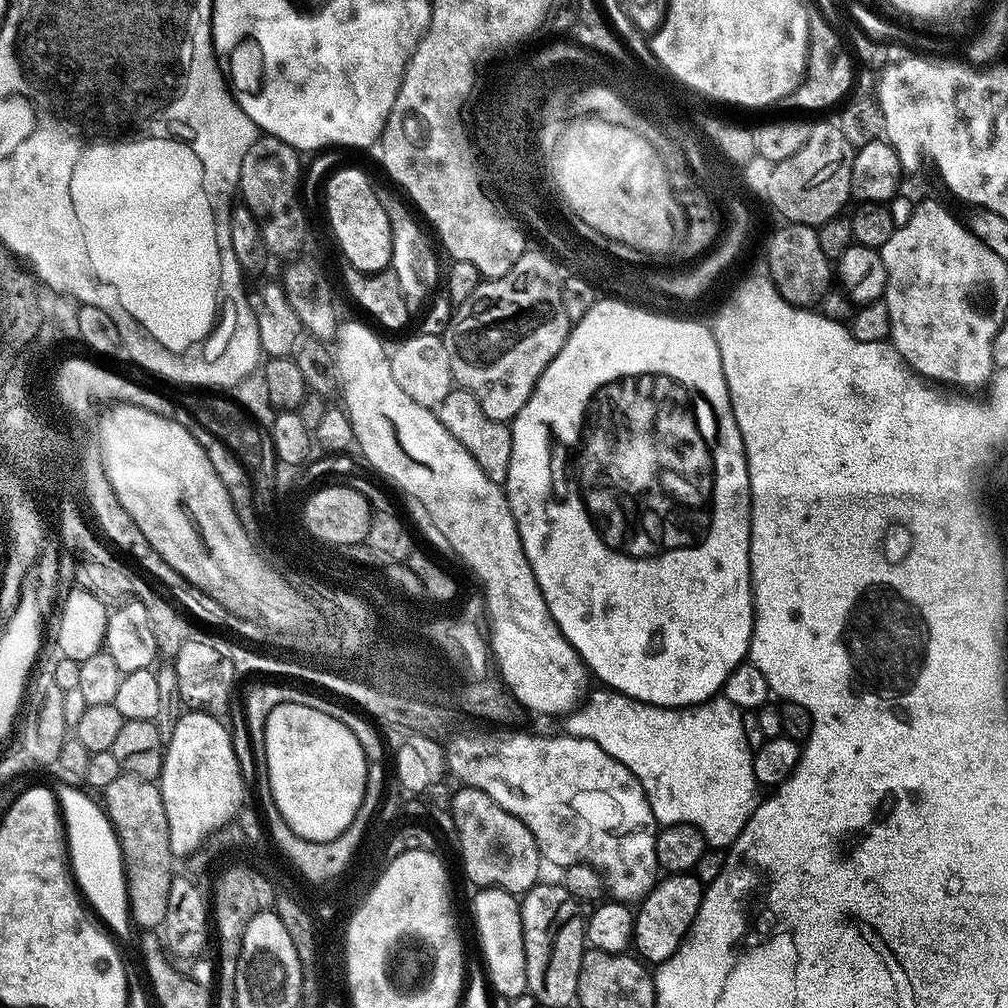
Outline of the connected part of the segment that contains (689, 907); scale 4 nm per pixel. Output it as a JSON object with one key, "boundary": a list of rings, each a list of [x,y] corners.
{"boundary":[[[668,874],[639,901],[640,909],[637,907],[634,912],[634,948],[637,948],[635,951],[641,961],[659,966],[675,954],[678,946],[688,938],[688,931],[692,929],[692,923],[700,909],[704,890],[705,885],[700,883],[695,874]]]}

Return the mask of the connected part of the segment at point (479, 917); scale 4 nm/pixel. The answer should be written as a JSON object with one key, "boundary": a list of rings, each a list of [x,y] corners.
{"boundary":[[[481,888],[472,900],[472,920],[476,923],[476,936],[480,939],[480,952],[484,955],[486,980],[500,996],[511,998],[528,992],[526,954],[520,917],[520,900],[501,888]]]}

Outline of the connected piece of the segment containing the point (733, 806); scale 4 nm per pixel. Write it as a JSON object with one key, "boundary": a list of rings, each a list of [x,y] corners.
{"boundary":[[[589,691],[588,701],[573,707],[563,717],[563,731],[570,736],[594,741],[606,750],[606,754],[610,754],[610,758],[628,768],[630,774],[638,778],[657,825],[693,824],[713,849],[724,850],[733,844],[738,834],[742,834],[758,803],[753,750],[747,745],[743,730],[743,711],[736,708],[734,702],[723,698],[691,704],[689,708],[659,708],[653,704],[634,702],[621,692],[600,691],[604,692]]]}

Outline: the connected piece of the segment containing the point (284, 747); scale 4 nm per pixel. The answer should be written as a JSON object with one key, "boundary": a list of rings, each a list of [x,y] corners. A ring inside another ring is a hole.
{"boundary":[[[287,702],[284,705],[276,705],[273,709],[267,709],[266,716],[262,720],[266,726],[266,766],[268,767],[272,797],[282,814],[282,818],[294,830],[294,834],[298,834],[310,842],[330,842],[332,839],[338,838],[338,834],[342,834],[346,830],[346,826],[350,826],[350,822],[354,822],[354,818],[363,804],[364,791],[367,786],[367,772],[370,767],[370,761],[364,755],[358,738],[355,737],[347,726],[339,721],[337,715],[331,716],[322,709],[315,708],[314,706],[304,706]]]}

